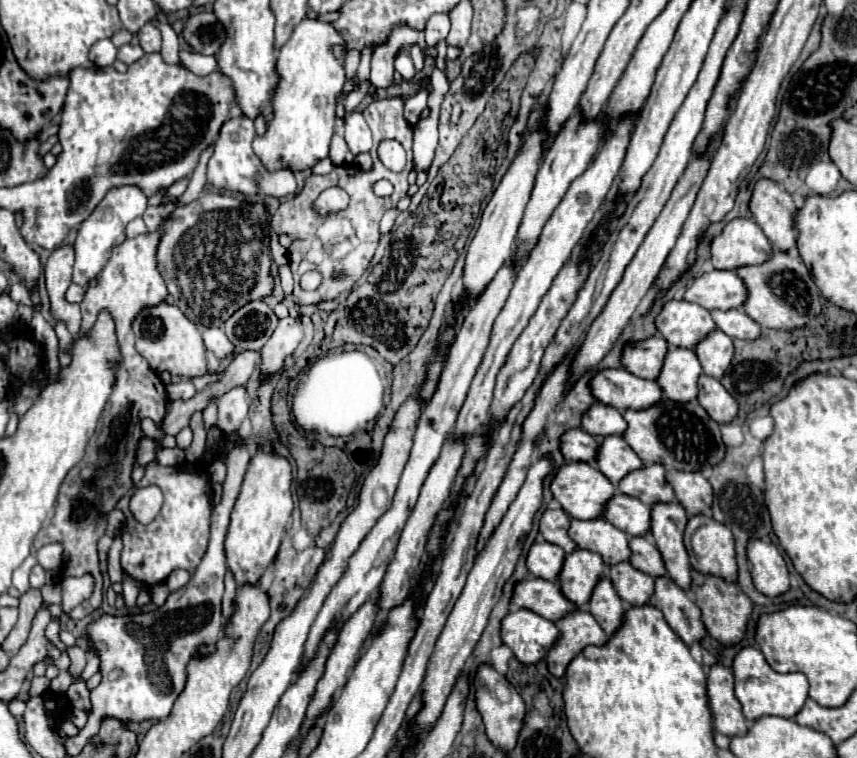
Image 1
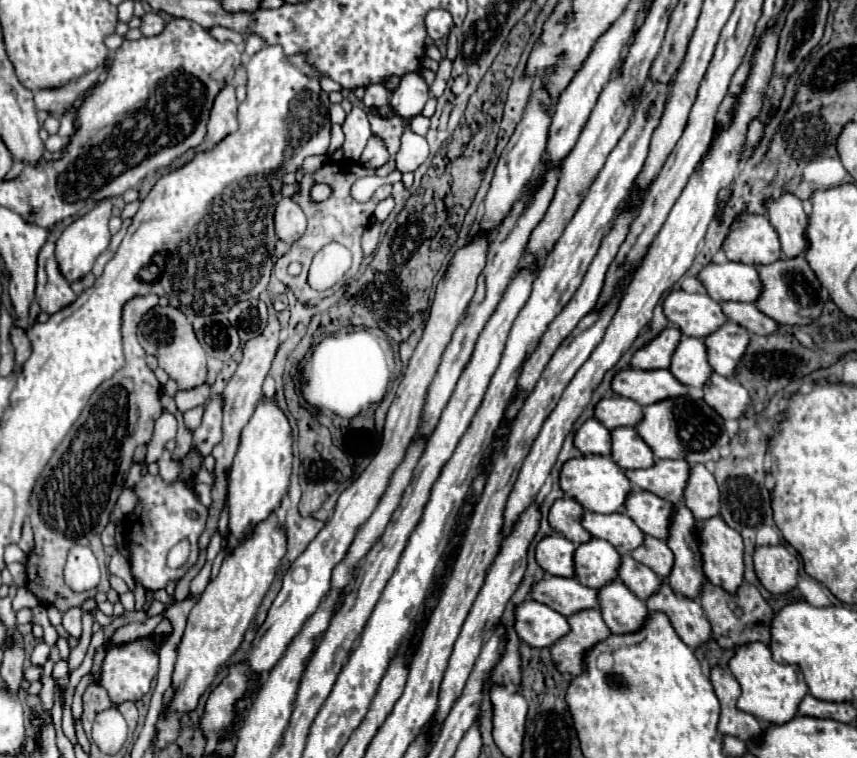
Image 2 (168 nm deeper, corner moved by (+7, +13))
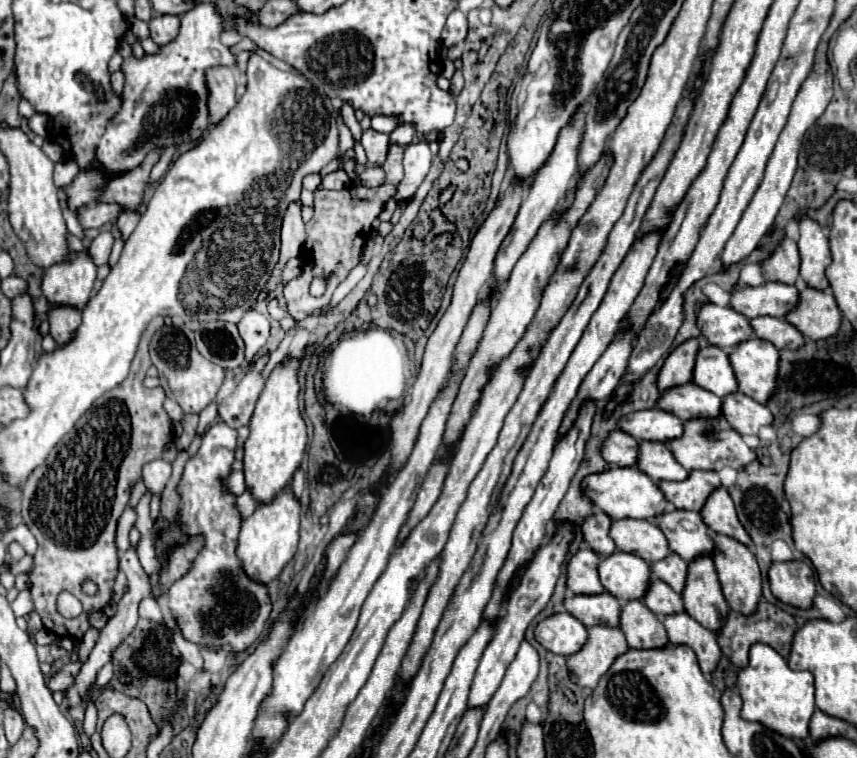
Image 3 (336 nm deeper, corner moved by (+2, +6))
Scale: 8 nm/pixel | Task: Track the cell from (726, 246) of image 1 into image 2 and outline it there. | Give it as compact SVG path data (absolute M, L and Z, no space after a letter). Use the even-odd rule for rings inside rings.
M743 213L723 243L727 259L747 265L769 265L781 259L779 235L765 215Z

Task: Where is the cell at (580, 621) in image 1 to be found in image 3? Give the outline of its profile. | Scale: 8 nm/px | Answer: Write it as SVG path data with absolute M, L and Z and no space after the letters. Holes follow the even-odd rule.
M590 626L588 642L576 654L568 656L568 672L572 674L572 682L586 690L594 690L600 676L626 650L628 644L620 628Z

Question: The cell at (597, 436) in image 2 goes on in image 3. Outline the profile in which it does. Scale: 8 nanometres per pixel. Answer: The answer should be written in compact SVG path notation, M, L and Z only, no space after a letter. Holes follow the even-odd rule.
M614 430L602 444L602 458L610 466L634 466L638 452L638 440L622 430Z

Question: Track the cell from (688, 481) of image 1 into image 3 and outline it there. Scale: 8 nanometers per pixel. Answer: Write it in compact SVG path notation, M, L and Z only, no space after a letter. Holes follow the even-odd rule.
M720 486L720 490L712 490L712 494L708 496L708 502L704 502L704 506L700 510L700 516L712 532L726 534L746 546L752 546L750 536L746 534L746 530L742 528L742 524L736 518L732 498L722 486Z

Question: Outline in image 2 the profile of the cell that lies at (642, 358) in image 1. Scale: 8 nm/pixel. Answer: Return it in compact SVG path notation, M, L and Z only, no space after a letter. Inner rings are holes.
M669 325L657 339L653 339L647 347L639 349L631 365L639 371L651 371L651 369L669 369L671 357L681 341L681 331L675 325Z

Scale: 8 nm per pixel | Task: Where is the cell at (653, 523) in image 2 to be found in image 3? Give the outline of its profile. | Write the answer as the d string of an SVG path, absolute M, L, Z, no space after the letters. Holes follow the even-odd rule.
M670 510L654 518L656 526L664 530L668 548L682 556L686 562L702 554L712 554L714 540L708 536L708 528L698 512Z

